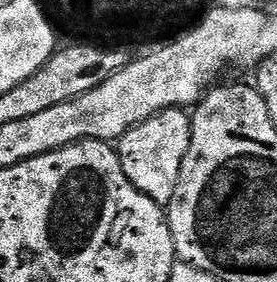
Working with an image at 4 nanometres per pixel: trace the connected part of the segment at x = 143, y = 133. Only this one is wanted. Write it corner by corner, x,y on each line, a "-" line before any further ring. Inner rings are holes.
184,109
164,110
139,124
135,124
116,143
115,149
119,160
123,164
123,172
143,196
151,196
155,204
162,208
168,207
169,201
175,196
175,184
179,184
179,172
183,168
183,160
187,156
187,148
191,148
191,128
193,123
190,115

